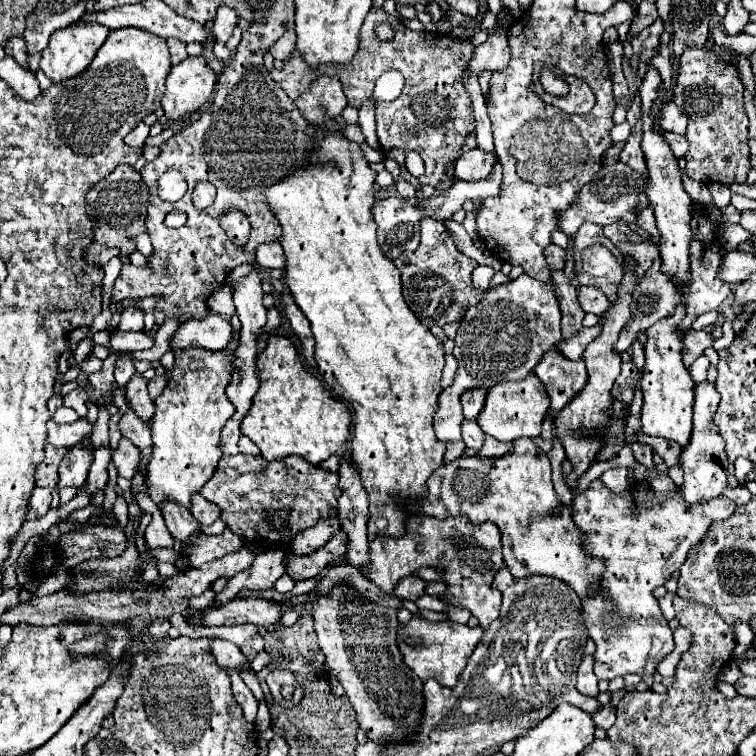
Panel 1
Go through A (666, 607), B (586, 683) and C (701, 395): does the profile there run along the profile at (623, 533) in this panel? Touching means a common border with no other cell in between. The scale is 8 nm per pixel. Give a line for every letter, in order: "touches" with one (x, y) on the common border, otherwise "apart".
A: touches (660, 611)
B: touches (593, 671)
C: touches (698, 500)

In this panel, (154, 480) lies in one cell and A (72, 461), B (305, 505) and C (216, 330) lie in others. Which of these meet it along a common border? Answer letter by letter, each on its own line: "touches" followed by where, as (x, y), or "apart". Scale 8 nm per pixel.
A: apart
B: touches (212, 474)
C: touches (199, 347)

